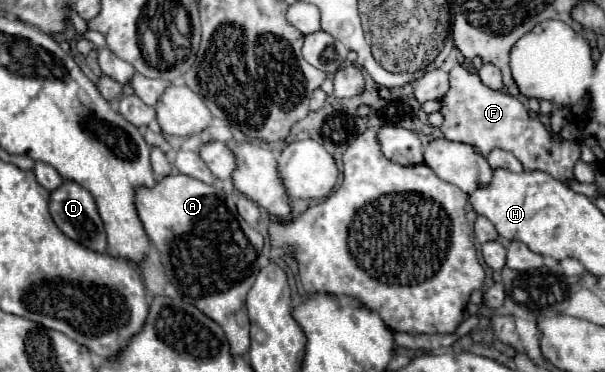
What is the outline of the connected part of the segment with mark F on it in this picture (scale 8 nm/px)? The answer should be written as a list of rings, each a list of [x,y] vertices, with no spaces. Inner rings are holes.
[[[456,65],[450,71],[450,91],[444,95],[442,103],[444,107],[440,113],[444,115],[444,123],[440,131],[448,141],[472,145],[482,157],[488,157],[492,149],[504,149],[516,155],[526,171],[544,171],[558,181],[572,179],[574,163],[580,159],[578,141],[554,143],[546,127],[532,119],[528,109],[516,97],[504,91],[488,89],[480,77],[466,67]]]

